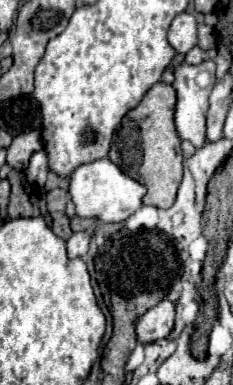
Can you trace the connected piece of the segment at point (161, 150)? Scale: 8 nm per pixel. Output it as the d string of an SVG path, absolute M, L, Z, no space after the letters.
M156 82L144 94L140 104L124 116L110 148L110 160L126 176L136 178L148 188L144 204L152 204L156 208L170 208L176 200L176 192L182 182L184 158L180 150L180 138L174 128L174 106L176 106L176 90L170 84Z

